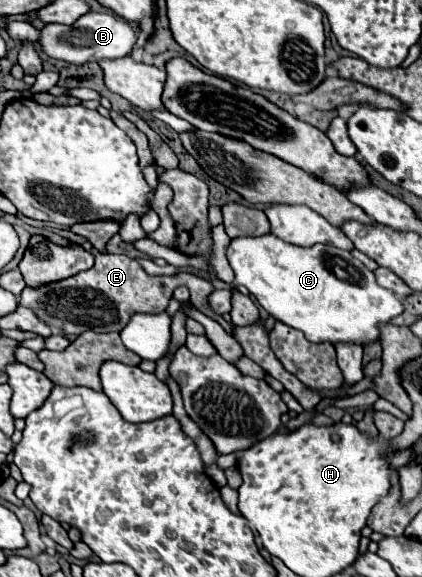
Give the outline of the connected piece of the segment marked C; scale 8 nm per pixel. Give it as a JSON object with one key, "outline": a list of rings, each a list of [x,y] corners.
{"outline":[[[273,233],[261,237],[237,237],[231,239],[227,247],[229,265],[235,271],[235,285],[243,285],[249,293],[259,301],[263,309],[267,309],[275,319],[285,325],[299,329],[313,343],[323,341],[353,341],[353,343],[369,343],[379,337],[379,323],[391,321],[395,315],[403,313],[403,303],[389,289],[377,285],[373,271],[369,271],[361,261],[351,257],[349,251],[337,249],[333,245],[317,243],[313,247],[289,245]]]}

